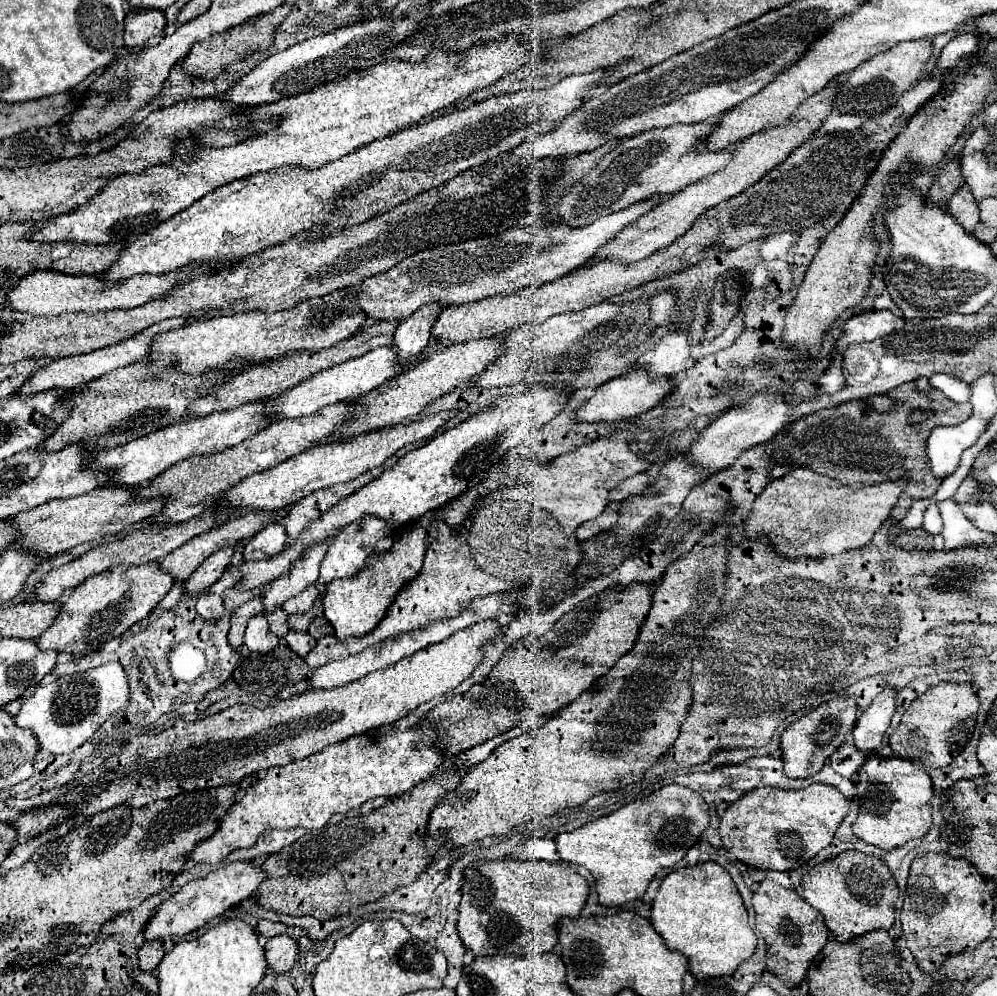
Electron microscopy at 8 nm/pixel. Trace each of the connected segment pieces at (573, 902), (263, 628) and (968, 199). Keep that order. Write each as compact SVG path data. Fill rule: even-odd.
M505 858L505 860L493 860L493 862L475 862L471 864L467 870L465 870L465 884L461 888L461 904L459 904L459 920L457 920L457 930L459 930L459 936L461 936L461 942L465 948L469 948L473 952L473 956L525 956L525 954L543 954L543 952L551 952L557 944L557 922L561 918L577 918L579 912L583 910L585 902L587 902L587 896L589 896L589 886L587 886L587 880L577 874L573 868L569 868L567 864L561 864L561 862L531 862L531 860L511 860L511 858Z
M255 614L245 630L245 646L253 652L271 652L279 644L279 638L269 630L263 614Z
M961 186L949 200L947 204L949 212L951 214L957 214L957 220L961 222L961 226L967 230L967 232L973 232L973 228L977 226L977 220L979 220L979 212L977 212L977 202L969 190L969 186Z

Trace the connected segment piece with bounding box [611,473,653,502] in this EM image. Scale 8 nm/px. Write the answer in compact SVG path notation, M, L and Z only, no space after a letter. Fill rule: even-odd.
M638 473L625 479L611 492L611 502L621 502L621 500L625 500L627 496L641 494L652 481L653 478L648 473Z

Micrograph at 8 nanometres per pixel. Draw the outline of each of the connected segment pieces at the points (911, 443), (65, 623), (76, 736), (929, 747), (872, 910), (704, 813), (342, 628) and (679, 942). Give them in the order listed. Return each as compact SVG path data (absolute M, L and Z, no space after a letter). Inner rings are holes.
M905 382L893 388L887 396L895 400L887 412L877 412L865 400L851 400L837 408L805 416L797 420L781 440L769 442L767 450L771 450L773 456L783 454L785 460L797 466L807 466L851 488L877 486L881 482L907 478L907 488L899 496L897 510L909 510L911 502L933 496L941 484L941 478L933 476L929 458L925 454L925 440L929 432L937 426L955 426L965 422L973 414L973 406L969 402L953 404L951 400L945 400L945 396L941 396L937 390L919 392L915 382ZM929 408L933 410L929 420L917 426L909 424L909 414L913 410Z
M157 562L141 564L141 568L115 568L113 572L105 572L105 576L93 576L69 594L55 622L39 636L37 648L67 652L77 658L93 654L111 638L121 636L135 622L147 618L171 586L173 580L169 580L167 572L157 568Z
M109 662L81 674L61 676L47 686L39 686L31 698L23 700L23 706L15 714L13 722L19 728L27 728L35 734L39 740L39 750L51 754L69 754L87 742L113 712L127 706L127 700L127 674L123 672L121 664Z
M941 682L939 686L927 690L923 696L913 700L901 716L899 728L895 728L889 736L893 756L911 762L921 762L927 768L949 766L953 758L957 758L963 752L965 744L973 734L977 708L979 700L971 684Z
M857 850L839 854L837 858L817 864L807 876L803 876L803 898L817 908L829 932L839 942L849 942L851 938L863 936L873 930L889 930L895 922L895 900L899 888L893 874L887 870L887 864L877 856L867 856ZM857 910L857 916L845 916ZM889 920L889 922L885 922Z
M669 784L669 786L663 786L661 790L653 792L645 800L635 800L635 802L615 810L609 816L589 822L573 832L559 834L555 838L555 844L557 844L559 860L585 866L593 874L599 902L603 906L611 908L611 906L621 906L629 900L643 898L643 894L645 894L649 882L655 878L655 874L659 870L669 868L675 862L679 862L687 854L687 850L699 842L699 838L707 826L709 826L709 808L701 800L701 796L697 796L697 792L693 792L685 786Z
M415 524L413 528L401 532L397 544L393 544L393 548L385 552L381 560L373 560L373 564L369 564L369 568L365 568L361 576L355 576L353 580L335 580L333 584L327 584L327 590L323 594L323 606L337 640L345 640L349 636L365 636L377 628L377 624L385 618L389 606L393 604L397 592L421 572L423 556L427 552L425 538L427 532L419 524Z
M715 862L681 868L665 876L651 906L651 924L671 950L687 956L689 970L697 980L733 974L753 956L757 944L747 910L729 872Z

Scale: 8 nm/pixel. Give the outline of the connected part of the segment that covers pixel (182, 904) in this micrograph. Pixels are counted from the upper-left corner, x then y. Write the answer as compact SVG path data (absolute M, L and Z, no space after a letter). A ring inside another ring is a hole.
M231 862L231 864L211 872L207 878L187 882L177 894L173 894L163 904L159 904L159 908L155 910L155 914L151 916L151 920L147 922L147 926L143 930L145 942L165 940L165 938L173 938L173 936L187 936L187 934L195 932L197 928L205 926L215 916L221 916L225 910L229 910L229 908L237 906L239 902L243 902L245 898L249 898L251 892L255 892L257 886L261 884L261 878L265 880L265 874L261 872L259 864L255 866L249 862Z

